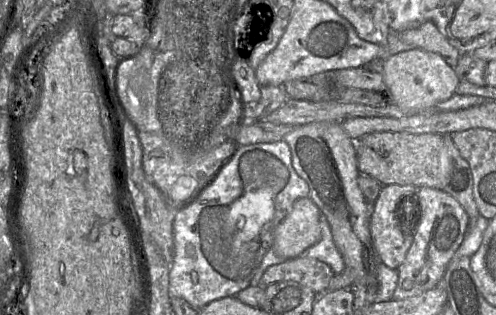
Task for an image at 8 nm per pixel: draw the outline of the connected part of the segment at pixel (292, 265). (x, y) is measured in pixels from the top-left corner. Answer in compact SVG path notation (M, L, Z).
M298 256L267 268L259 286L267 287L275 282L295 281L315 293L325 292L334 275L328 264L314 258Z

